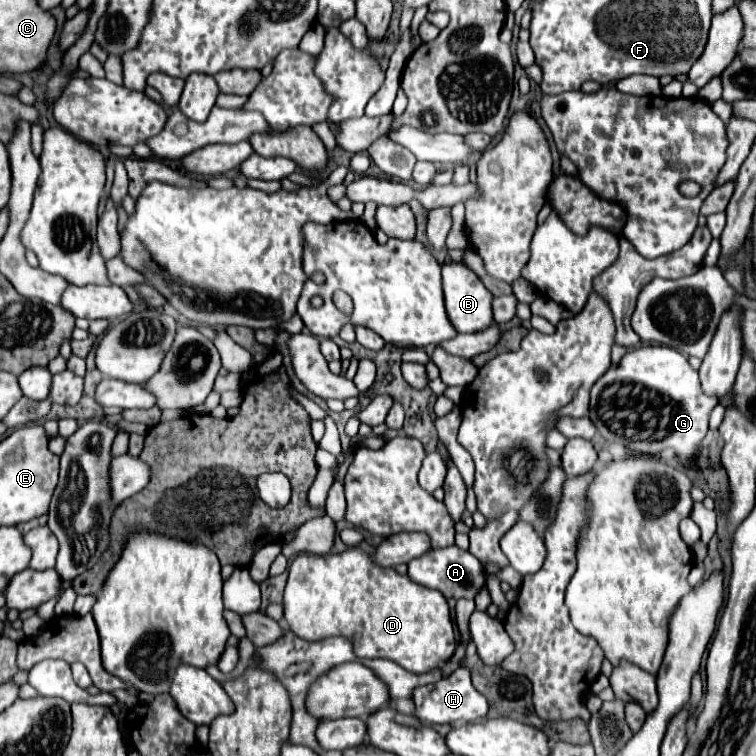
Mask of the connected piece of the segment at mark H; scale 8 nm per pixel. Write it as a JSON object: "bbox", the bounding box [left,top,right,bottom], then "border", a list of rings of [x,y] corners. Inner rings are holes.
{"bbox":[412,666,488,726],"border":[[[460,666],[448,678],[442,678],[436,684],[414,688],[412,702],[414,702],[414,716],[418,720],[422,720],[424,724],[452,724],[452,726],[454,724],[468,724],[468,722],[480,722],[488,714],[488,702],[472,686],[470,668],[466,668],[466,666]]]}

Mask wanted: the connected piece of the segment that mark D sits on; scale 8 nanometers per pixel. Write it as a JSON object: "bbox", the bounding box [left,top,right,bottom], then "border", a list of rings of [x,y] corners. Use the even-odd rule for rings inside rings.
{"bbox":[284,548,456,674],"border":[[[348,548],[342,554],[326,556],[298,554],[290,564],[290,576],[284,592],[284,618],[298,638],[310,642],[330,636],[350,638],[358,658],[390,658],[416,674],[440,668],[456,652],[450,606],[442,592],[416,584],[408,576],[400,576],[394,568],[376,566],[372,562],[372,554],[360,548]]]}

